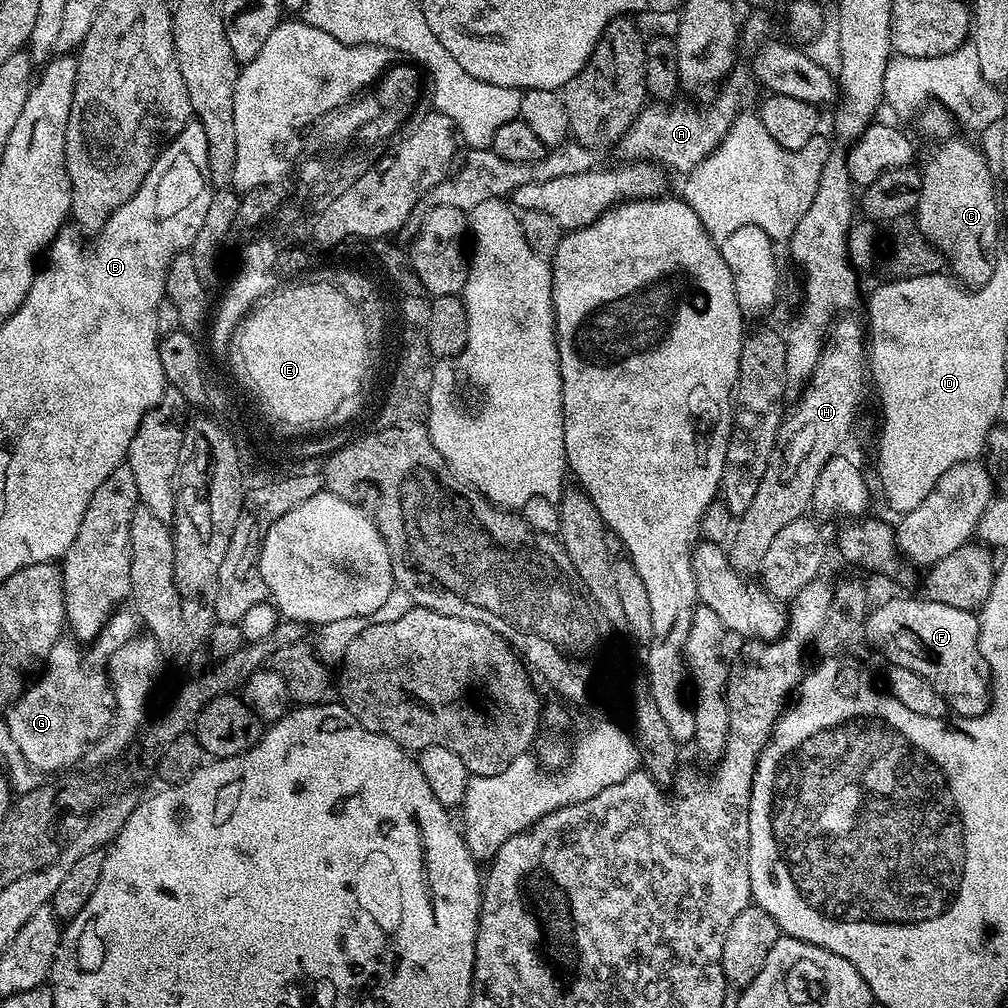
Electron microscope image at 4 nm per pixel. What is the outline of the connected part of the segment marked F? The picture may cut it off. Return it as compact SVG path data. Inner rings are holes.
M919 598L920 600L888 600L885 604L880 604L876 609L873 607L871 611L867 613L866 619L862 624L862 631L864 630L864 636L889 660L889 665L905 668L909 672L921 675L922 678L929 682L930 686L934 688L945 699L949 709L953 713L957 712L957 717L967 718L970 716L980 716L986 709L990 707L990 701L992 699L992 690L990 687L990 673L988 670L988 663L982 658L980 653L980 647L978 646L978 634L980 633L980 621L975 611L967 612L962 610L958 606L946 606L942 602L934 602L927 598Z

